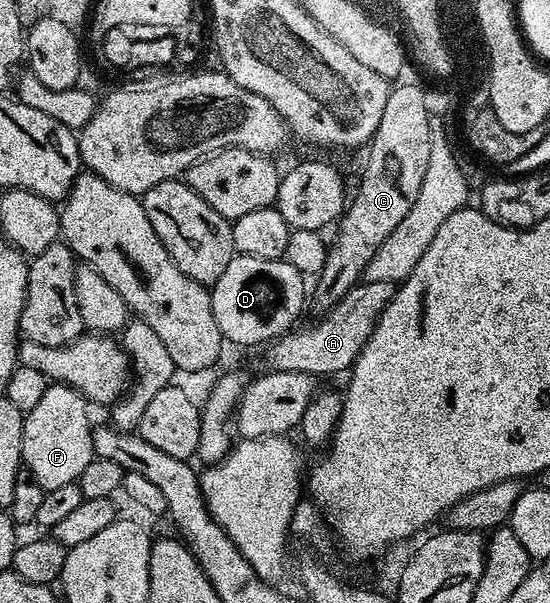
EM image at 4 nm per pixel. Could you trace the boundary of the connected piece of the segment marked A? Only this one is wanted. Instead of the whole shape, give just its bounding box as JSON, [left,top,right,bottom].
[264,279,395,375]

